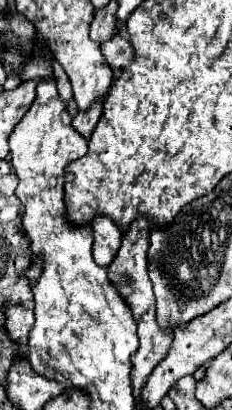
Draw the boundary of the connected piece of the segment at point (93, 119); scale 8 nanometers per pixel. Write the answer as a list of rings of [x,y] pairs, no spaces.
[[[96,102],[88,112],[80,112],[80,114],[72,120],[74,130],[76,130],[82,138],[88,140],[88,138],[92,136],[94,128],[96,128],[96,124],[98,124],[100,114],[102,114],[102,102]]]

